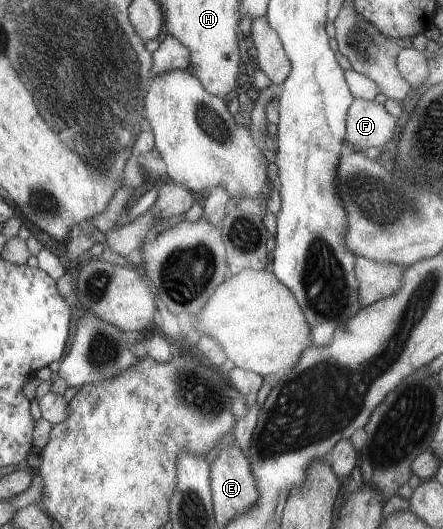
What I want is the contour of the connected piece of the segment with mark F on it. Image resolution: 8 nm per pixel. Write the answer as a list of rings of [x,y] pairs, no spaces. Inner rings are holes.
[[[354,98],[345,116],[346,146],[362,149],[383,147],[394,137],[397,119],[388,115],[384,105]]]

